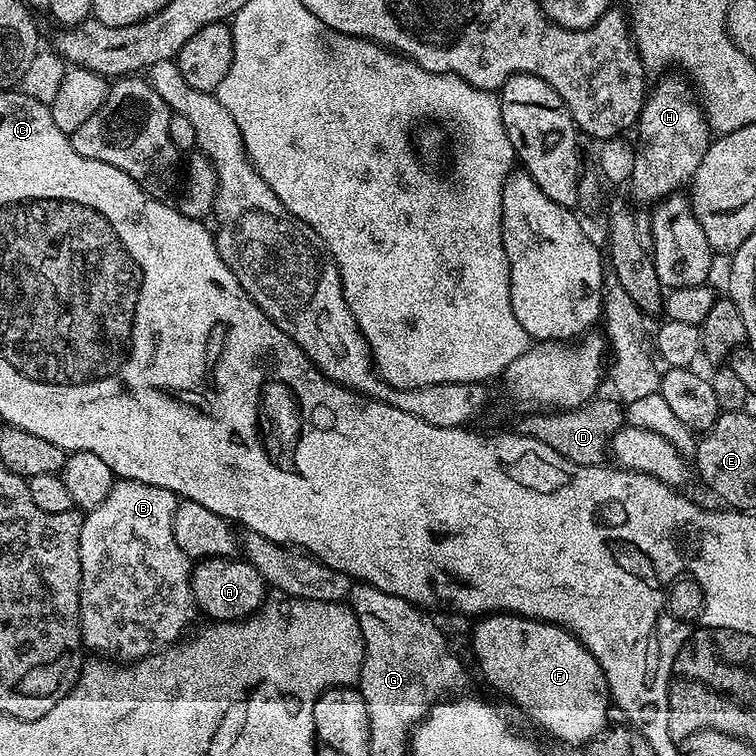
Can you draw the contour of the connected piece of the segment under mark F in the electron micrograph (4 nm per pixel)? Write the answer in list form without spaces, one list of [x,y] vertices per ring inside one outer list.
[[[493,612],[485,614],[475,621],[476,624],[472,628],[472,652],[476,655],[476,664],[480,667],[480,672],[484,675],[484,680],[496,692],[501,692],[504,696],[509,696],[530,719],[536,724],[541,724],[550,735],[556,740],[561,740],[564,744],[577,744],[583,746],[588,744],[599,736],[601,732],[609,727],[608,721],[608,704],[610,708],[610,693],[608,691],[608,683],[604,677],[602,666],[598,666],[598,662],[594,658],[594,654],[590,654],[590,650],[586,650],[586,646],[582,646],[582,642],[574,634],[570,634],[565,628],[560,628],[557,624],[548,624],[545,620],[531,620],[529,616],[515,616],[512,612]]]

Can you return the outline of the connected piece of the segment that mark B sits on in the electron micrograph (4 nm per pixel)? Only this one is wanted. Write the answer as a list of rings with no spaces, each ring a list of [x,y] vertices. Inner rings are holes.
[[[117,479],[110,494],[106,494],[106,502],[102,502],[96,508],[87,509],[80,535],[80,639],[85,649],[93,648],[96,651],[93,653],[103,654],[116,662],[143,660],[145,656],[163,652],[165,648],[177,643],[187,633],[184,631],[191,626],[192,619],[198,616],[196,600],[192,597],[193,565],[190,563],[190,557],[178,546],[178,542],[174,542],[174,510],[177,503],[176,493],[162,486]]]

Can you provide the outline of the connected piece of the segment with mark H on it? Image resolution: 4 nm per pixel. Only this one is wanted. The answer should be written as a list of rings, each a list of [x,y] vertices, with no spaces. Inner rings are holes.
[[[679,75],[668,76],[647,93],[640,119],[635,125],[634,172],[630,181],[632,196],[636,200],[659,202],[665,196],[679,193],[689,183],[702,162],[710,143],[710,129],[703,111],[694,99],[687,79]]]

